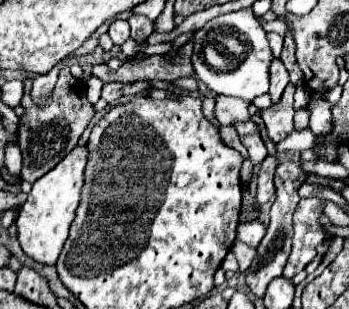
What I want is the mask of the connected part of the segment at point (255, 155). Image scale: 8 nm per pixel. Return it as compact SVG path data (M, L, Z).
M250 134L250 136L242 136L242 144L248 148L248 154L250 154L250 160L252 164L260 164L266 156L268 156L268 150L260 138L260 134Z

